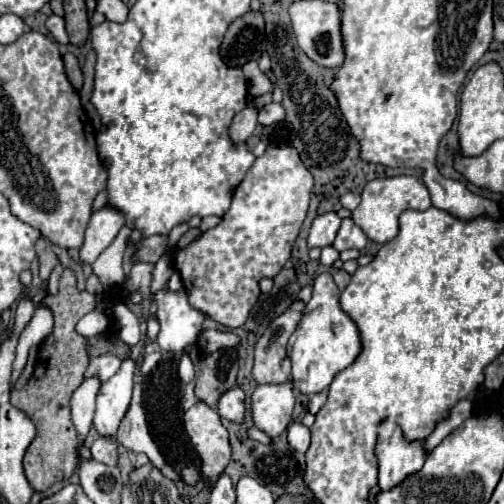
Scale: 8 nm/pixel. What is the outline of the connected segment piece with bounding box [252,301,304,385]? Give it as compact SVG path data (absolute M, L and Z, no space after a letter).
M294 301L286 313L268 325L254 347L252 377L258 385L286 383L290 379L290 359L286 357L286 343L296 329L304 311L304 303Z

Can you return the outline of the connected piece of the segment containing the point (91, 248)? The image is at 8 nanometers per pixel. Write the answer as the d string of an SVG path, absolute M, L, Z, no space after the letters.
M102 207L100 211L96 211L90 217L84 233L84 243L80 247L80 263L92 265L96 257L114 241L122 225L124 225L124 217L116 209Z

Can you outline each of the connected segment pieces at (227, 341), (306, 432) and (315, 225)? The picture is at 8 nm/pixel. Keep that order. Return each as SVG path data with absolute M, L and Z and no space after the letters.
M208 329L208 331L202 331L202 335L198 339L198 347L200 347L202 355L208 355L222 347L234 347L234 345L238 345L238 341L240 339L234 333L222 333L222 331Z
M292 423L288 427L288 445L294 451L306 451L310 445L310 429L302 423Z
M324 213L318 215L312 221L310 235L308 235L308 247L326 247L332 245L338 229L340 229L340 217L336 213Z

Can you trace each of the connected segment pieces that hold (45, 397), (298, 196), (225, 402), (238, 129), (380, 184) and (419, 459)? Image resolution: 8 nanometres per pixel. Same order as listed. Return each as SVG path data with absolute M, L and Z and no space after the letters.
M66 269L60 279L58 295L48 295L44 303L54 313L54 331L46 337L44 345L40 345L32 379L26 383L24 389L20 391L12 389L10 393L10 403L16 409L24 411L24 415L28 415L36 425L36 437L24 455L24 471L28 483L38 493L46 491L50 485L58 481L68 479L76 469L78 439L76 439L76 429L70 421L68 401L82 383L84 371L88 367L88 353L86 353L86 339L80 337L74 331L74 327L86 313L96 309L96 297L90 293L80 293L76 289L74 273Z
M290 145L268 147L266 153L254 161L254 165L240 181L240 185L234 189L232 205L222 217L222 221L214 229L208 229L200 239L192 241L186 249L174 251L172 261L182 275L182 283L184 289L188 291L190 305L226 327L240 327L248 319L248 313L260 295L258 281L262 277L278 275L284 263L288 261L292 245L298 237L298 231L308 211L312 185L314 179L300 161L300 155L294 147Z
M232 387L228 389L220 399L218 399L218 407L216 407L218 415L228 419L228 421L236 421L242 423L244 419L244 391L240 387Z
M272 94L260 95L254 99L254 105L252 107L244 107L232 121L232 127L230 127L230 137L234 143L244 143L256 129L256 123L258 123L258 113L260 113L260 107L268 105L272 102Z
M398 175L398 177L386 177L386 179L374 179L370 181L362 191L360 205L352 211L352 221L366 233L366 237L374 243L388 243L398 235L398 217L406 209L414 211L426 211L432 207L430 193L426 185L418 177L410 175Z
M392 421L380 425L376 457L380 463L378 485L382 491L398 487L408 475L418 473L422 469L426 461L422 445L422 441L406 443L402 437L402 429Z

